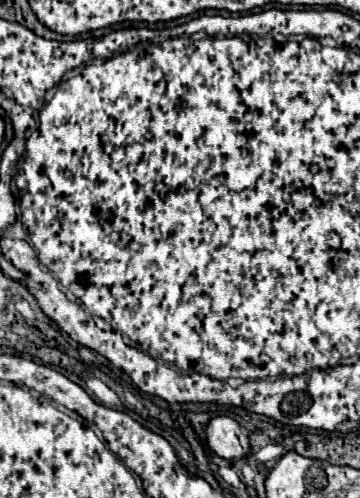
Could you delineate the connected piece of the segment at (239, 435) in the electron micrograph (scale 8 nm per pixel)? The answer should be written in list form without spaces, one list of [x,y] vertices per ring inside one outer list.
[[[212,417],[206,425],[206,441],[210,449],[224,459],[240,459],[250,451],[248,435],[230,417]]]

